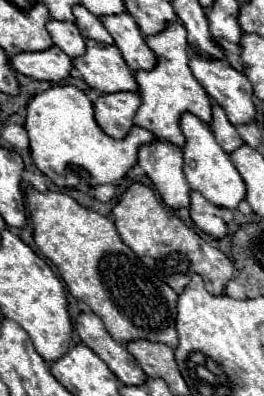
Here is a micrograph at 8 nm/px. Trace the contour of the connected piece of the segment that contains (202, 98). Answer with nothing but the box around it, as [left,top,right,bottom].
[133,22,211,146]

